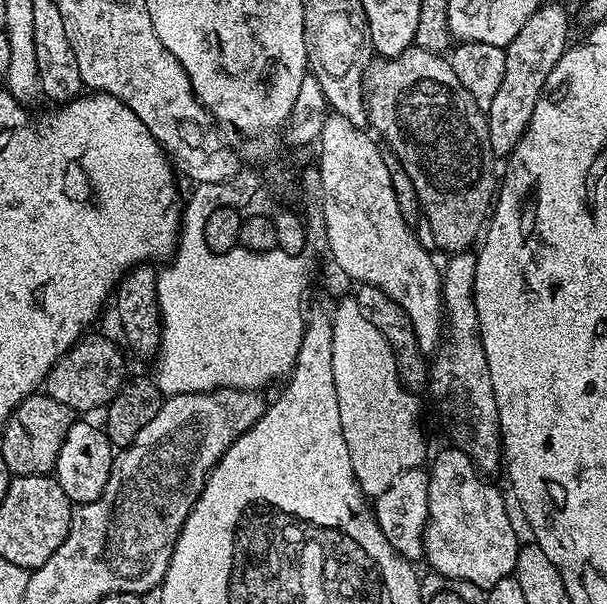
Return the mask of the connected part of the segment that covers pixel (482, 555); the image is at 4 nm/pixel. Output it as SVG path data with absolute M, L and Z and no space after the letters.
M453 444L447 447L428 466L428 516L426 530L422 534L424 558L425 561L430 561L429 569L433 573L468 580L477 586L489 588L513 575L520 539L514 531L514 522L506 511L506 502L502 499L501 492L490 483L493 481L484 480L474 466L474 461L463 450Z

